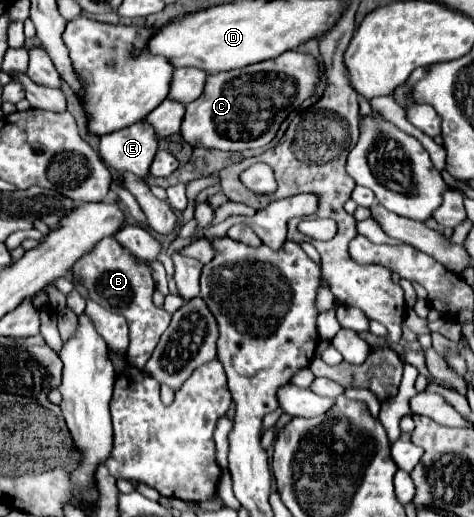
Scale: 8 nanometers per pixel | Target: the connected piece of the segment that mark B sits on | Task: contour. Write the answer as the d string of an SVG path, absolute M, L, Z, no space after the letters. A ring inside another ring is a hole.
M103 238L103 242L97 244L97 250L91 250L89 254L85 254L85 258L81 258L81 262L77 262L77 266L73 266L71 282L85 286L93 302L97 302L103 308L109 308L111 312L121 314L127 320L131 338L127 362L133 362L133 366L143 370L161 334L167 330L171 322L171 316L153 304L151 296L155 284L151 278L149 264L129 254L115 238Z

